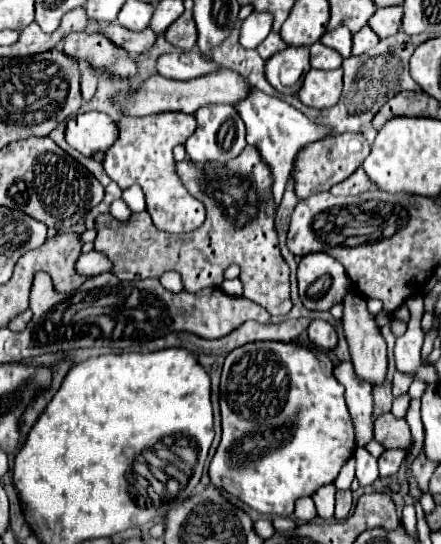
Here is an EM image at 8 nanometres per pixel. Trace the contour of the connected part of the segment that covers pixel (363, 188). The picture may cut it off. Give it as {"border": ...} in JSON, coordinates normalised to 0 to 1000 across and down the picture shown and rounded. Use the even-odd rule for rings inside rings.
{"border":[[[812,307],[807,318],[798,318],[785,333],[757,340],[757,347],[748,347],[757,358],[812,358],[812,355],[830,355],[839,347],[848,347],[853,340],[830,325],[825,311]]]}

